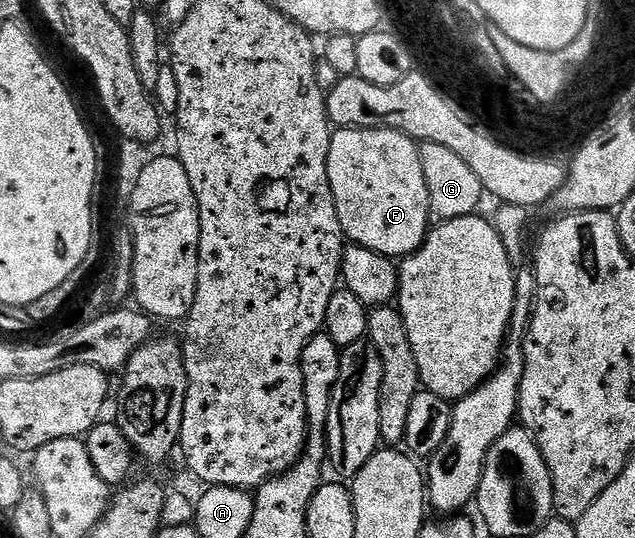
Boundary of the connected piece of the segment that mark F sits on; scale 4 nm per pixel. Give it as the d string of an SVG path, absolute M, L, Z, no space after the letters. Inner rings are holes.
M392 129L335 130L328 149L328 181L332 185L332 197L336 201L336 213L340 217L343 236L353 246L372 249L389 259L401 261L414 251L427 237L432 227L428 205L428 185L424 181L424 169L420 166L419 144L404 133Z

